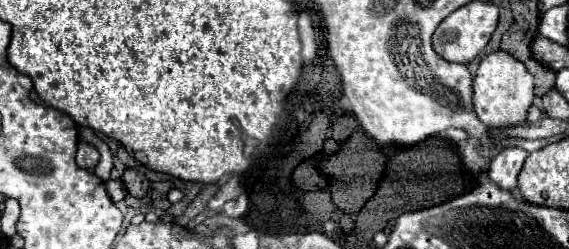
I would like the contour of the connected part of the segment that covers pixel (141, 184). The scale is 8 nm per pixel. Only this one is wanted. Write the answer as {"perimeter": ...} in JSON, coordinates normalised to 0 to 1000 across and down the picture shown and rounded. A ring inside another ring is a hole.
{"perimeter":[[[225,675],[214,699],[214,731],[218,731],[218,747],[221,747],[221,763],[225,763],[228,787],[236,787],[236,795],[257,795],[260,787],[264,731],[260,731],[260,715],[246,683]]]}

